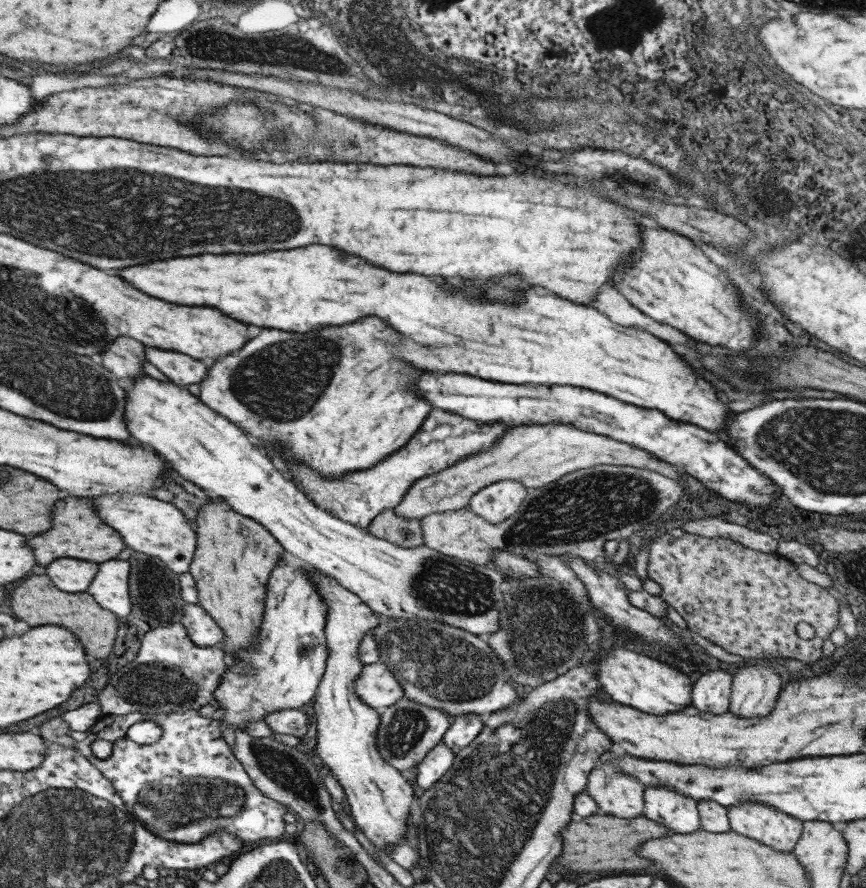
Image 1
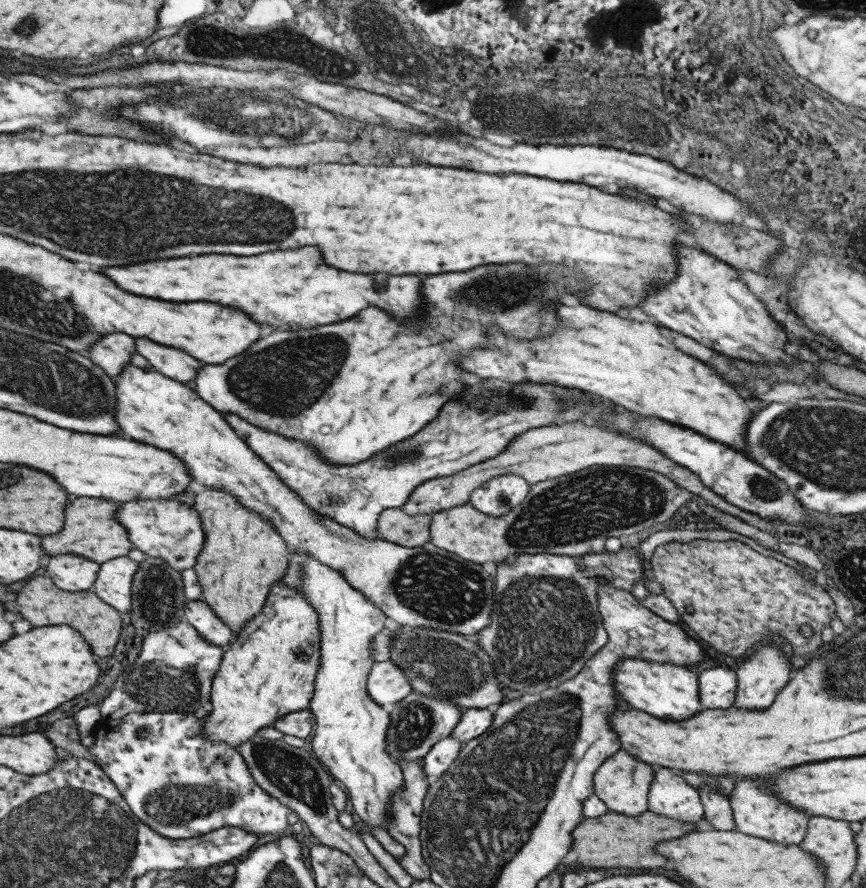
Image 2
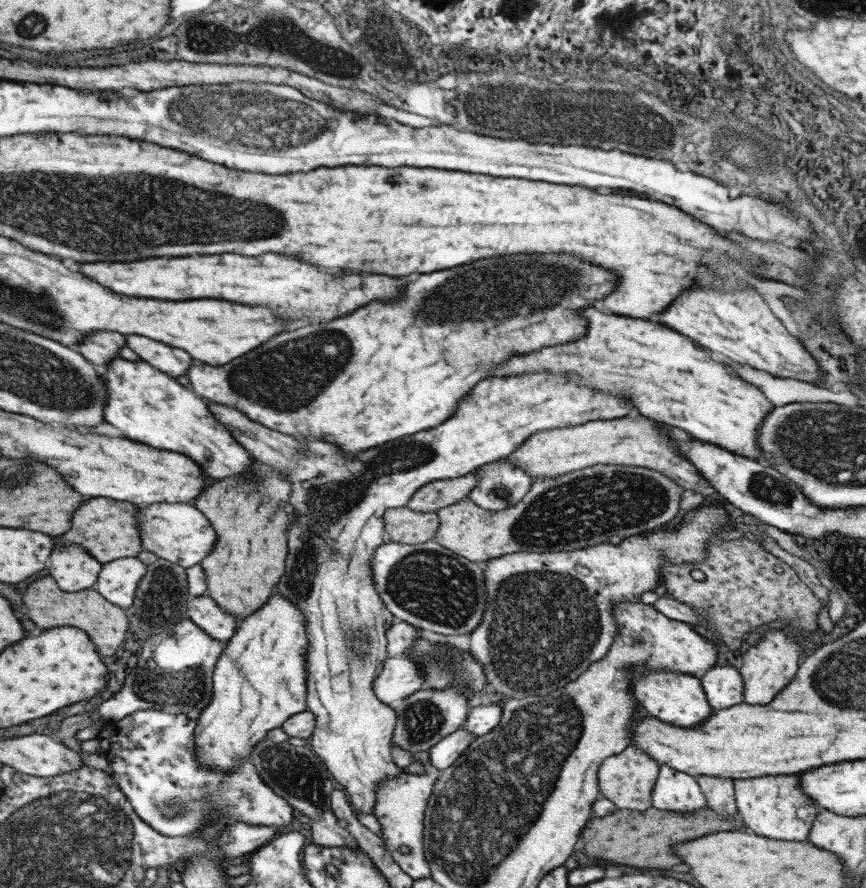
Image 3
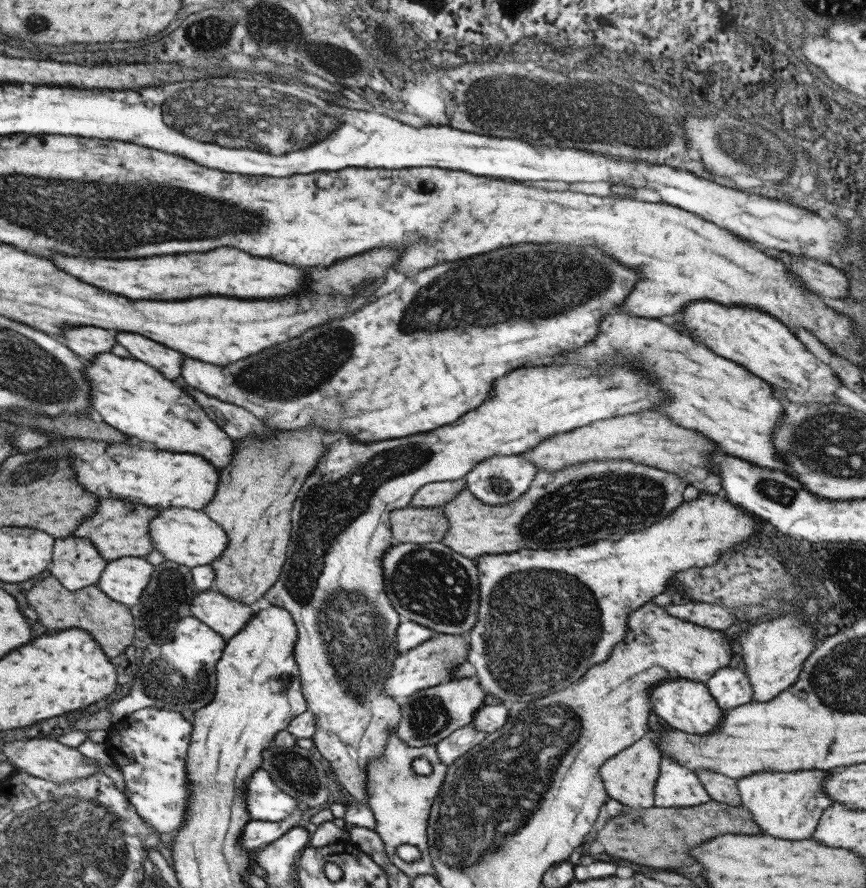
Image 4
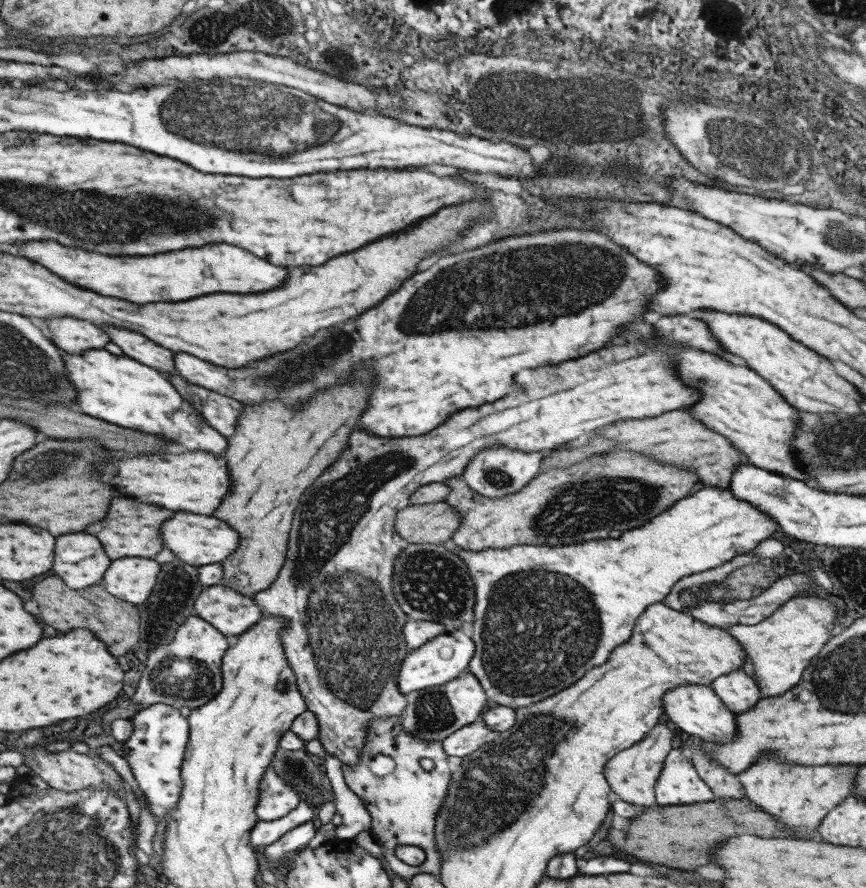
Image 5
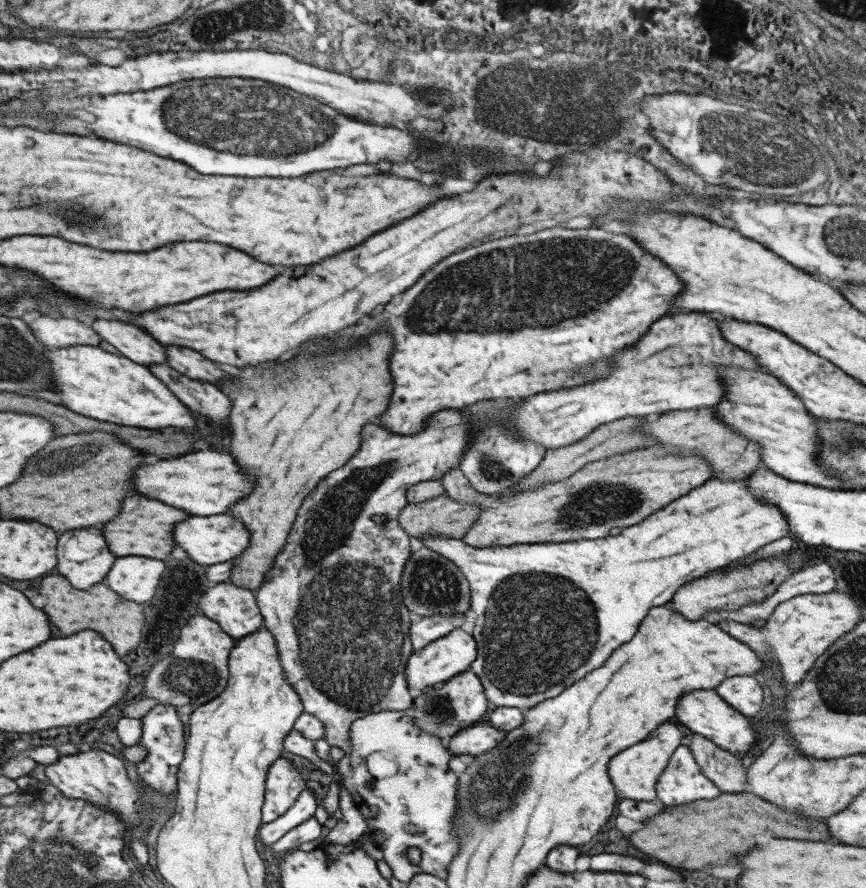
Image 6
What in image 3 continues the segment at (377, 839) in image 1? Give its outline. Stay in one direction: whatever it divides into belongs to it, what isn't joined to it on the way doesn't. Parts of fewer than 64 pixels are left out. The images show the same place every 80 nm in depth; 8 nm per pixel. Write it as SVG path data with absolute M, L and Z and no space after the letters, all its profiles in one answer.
M523 373L507 378L487 376L464 396L455 412L441 424L347 456L335 443L290 437L250 421L236 408L209 401L206 401L206 405L215 420L231 433L253 459L272 466L290 484L288 509L295 513L295 522L288 526L285 568L274 585L274 592L290 600L306 620L306 708L314 716L309 744L353 808L372 814L378 784L397 778L400 772L390 757L396 714L392 706L381 702L373 694L372 687L387 657L385 633L396 620L384 607L369 570L371 557L386 540L383 513L388 509L405 507L411 496L424 484L454 479L484 464L506 458L536 432L621 418L634 406L623 397L584 387L565 375Z

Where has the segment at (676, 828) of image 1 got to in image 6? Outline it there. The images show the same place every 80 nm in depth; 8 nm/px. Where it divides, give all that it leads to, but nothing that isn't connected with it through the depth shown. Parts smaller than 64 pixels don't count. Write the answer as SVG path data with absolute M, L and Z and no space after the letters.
M679 745L674 749L663 772L655 781L656 798L665 806L675 807L695 800L711 800L720 790L695 764L688 747Z

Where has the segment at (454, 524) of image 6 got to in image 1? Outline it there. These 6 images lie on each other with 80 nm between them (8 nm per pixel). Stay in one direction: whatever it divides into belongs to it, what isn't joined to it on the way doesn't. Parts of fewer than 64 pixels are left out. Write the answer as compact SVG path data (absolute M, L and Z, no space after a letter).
M392 509L375 516L365 532L400 547L418 547L422 544L419 520L399 518Z

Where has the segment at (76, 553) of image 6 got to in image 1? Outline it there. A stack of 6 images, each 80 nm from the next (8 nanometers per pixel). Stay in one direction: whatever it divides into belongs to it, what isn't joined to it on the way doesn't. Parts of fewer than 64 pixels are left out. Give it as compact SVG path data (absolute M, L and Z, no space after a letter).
M73 558L55 560L55 564L49 564L45 568L45 574L55 580L57 588L63 588L63 592L83 592L90 586L93 576L97 573L98 565L90 561Z

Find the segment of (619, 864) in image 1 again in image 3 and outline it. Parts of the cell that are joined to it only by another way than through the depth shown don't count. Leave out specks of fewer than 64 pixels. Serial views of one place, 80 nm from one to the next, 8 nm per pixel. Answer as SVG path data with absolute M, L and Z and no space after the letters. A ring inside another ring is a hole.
M649 807L644 811L628 811L627 809L615 809L608 816L592 818L589 826L583 828L581 838L589 838L582 849L583 854L599 860L617 862L617 864L629 864L639 868L671 868L675 864L681 864L681 860L671 852L671 846L683 840L693 840L695 836L717 831L743 831L747 832L739 813L735 812L726 819L705 807L687 814L675 811L657 810ZM587 828L593 828L587 832Z

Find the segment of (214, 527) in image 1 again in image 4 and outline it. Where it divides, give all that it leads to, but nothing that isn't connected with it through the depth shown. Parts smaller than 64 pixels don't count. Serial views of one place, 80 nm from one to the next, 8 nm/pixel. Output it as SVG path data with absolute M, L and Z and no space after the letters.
M307 425L297 430L279 430L273 427L268 437L258 439L249 435L244 439L234 441L234 451L229 464L219 470L219 480L211 503L203 509L210 520L213 520L227 536L225 550L217 559L211 561L209 568L214 573L211 589L221 595L231 597L244 605L250 605L259 600L266 590L278 579L281 568L285 564L286 550L291 529L290 514L293 501L301 489L303 481L310 476L317 466L318 460L326 453L328 446L324 441L333 439L325 429L315 425Z

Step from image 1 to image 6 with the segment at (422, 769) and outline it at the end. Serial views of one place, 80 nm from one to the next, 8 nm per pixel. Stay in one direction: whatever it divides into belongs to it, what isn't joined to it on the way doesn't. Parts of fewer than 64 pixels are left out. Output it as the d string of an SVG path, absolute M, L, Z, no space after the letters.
M487 720L471 724L453 734L444 744L451 755L483 754L497 746L506 732L493 728Z

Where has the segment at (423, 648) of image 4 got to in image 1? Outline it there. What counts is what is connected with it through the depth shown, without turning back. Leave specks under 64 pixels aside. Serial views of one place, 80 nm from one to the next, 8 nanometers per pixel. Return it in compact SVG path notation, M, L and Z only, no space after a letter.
M377 661L362 665L358 673L360 675L354 682L356 697L376 711L395 704L404 695L401 685L385 663Z

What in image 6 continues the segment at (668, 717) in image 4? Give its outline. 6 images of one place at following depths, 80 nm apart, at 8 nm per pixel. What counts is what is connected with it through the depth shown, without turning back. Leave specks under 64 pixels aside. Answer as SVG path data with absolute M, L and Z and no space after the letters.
M713 689L686 692L676 704L673 722L683 725L684 730L704 736L721 750L737 757L747 754L758 744L758 736L754 733L748 717L731 708Z

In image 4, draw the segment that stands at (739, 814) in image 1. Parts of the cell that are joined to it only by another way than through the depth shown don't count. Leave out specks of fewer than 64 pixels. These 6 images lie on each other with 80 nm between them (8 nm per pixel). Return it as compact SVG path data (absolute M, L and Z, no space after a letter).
M801 770L793 772L754 772L736 779L736 787L745 807L760 828L761 834L783 840L811 839L821 813L832 800L823 792L823 770Z

